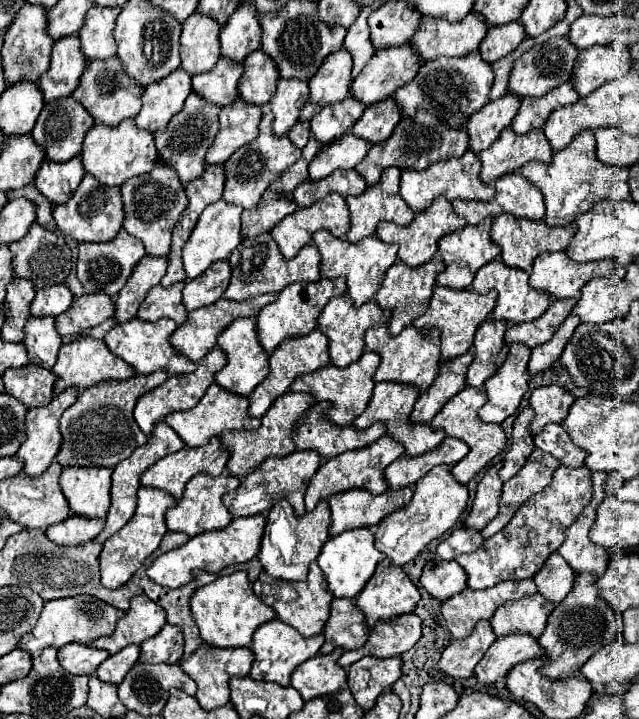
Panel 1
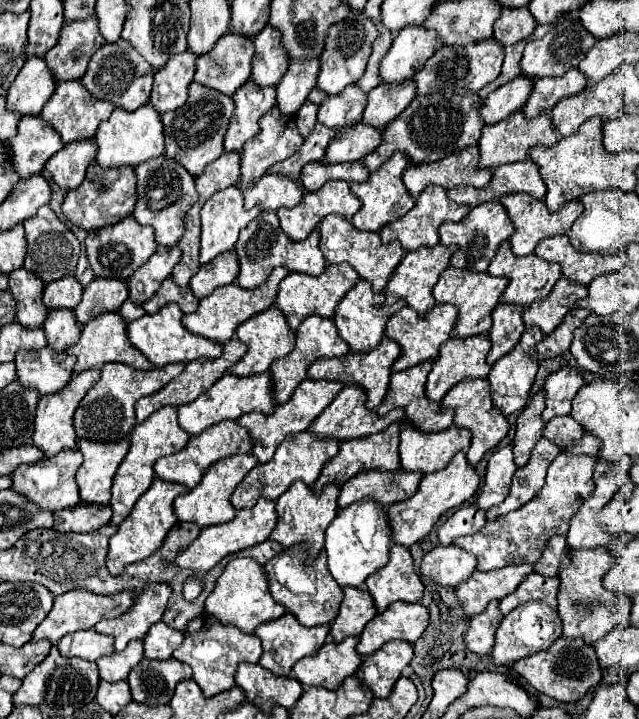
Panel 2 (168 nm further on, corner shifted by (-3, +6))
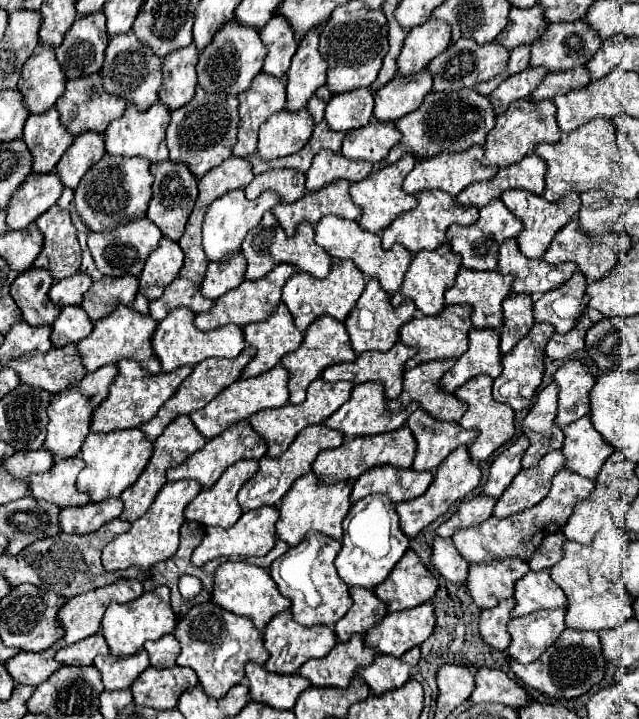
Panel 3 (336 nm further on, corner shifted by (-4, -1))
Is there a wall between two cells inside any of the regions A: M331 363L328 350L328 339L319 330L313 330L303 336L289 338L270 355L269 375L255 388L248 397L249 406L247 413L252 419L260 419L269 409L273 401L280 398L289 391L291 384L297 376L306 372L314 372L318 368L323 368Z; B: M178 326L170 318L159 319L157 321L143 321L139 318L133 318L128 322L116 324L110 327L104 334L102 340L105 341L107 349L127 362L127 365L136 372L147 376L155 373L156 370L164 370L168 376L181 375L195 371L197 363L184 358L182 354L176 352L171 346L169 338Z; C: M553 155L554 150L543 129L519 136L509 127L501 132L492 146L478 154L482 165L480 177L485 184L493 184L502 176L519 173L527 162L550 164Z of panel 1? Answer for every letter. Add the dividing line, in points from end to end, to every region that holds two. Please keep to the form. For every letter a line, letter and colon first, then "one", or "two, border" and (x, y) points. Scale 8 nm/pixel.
A: one
B: one
C: one

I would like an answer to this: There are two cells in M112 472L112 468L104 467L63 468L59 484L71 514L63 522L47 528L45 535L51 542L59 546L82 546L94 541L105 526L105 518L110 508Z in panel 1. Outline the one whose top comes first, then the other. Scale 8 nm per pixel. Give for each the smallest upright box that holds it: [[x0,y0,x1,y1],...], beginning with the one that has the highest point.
[[59,468,112,519],[45,516,105,546]]

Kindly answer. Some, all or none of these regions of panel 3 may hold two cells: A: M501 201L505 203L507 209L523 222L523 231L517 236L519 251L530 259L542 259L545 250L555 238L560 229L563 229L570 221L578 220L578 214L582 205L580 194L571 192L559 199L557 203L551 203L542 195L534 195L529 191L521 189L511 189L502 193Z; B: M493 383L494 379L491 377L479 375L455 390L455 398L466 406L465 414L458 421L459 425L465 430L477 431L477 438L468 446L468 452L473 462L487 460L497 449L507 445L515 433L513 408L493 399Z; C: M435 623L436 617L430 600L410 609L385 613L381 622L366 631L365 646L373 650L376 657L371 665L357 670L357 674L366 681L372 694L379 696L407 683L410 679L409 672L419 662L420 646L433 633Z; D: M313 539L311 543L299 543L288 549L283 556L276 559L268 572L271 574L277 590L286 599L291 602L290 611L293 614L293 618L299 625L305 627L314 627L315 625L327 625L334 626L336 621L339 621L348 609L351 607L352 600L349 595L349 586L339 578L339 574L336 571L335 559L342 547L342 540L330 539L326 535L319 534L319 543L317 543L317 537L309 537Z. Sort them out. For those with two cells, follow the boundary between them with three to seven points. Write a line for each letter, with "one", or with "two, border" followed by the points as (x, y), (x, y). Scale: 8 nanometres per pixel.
A: one
B: one
C: two, border (419, 646), (413, 646), (399, 656), (381, 653), (375, 655)
D: one

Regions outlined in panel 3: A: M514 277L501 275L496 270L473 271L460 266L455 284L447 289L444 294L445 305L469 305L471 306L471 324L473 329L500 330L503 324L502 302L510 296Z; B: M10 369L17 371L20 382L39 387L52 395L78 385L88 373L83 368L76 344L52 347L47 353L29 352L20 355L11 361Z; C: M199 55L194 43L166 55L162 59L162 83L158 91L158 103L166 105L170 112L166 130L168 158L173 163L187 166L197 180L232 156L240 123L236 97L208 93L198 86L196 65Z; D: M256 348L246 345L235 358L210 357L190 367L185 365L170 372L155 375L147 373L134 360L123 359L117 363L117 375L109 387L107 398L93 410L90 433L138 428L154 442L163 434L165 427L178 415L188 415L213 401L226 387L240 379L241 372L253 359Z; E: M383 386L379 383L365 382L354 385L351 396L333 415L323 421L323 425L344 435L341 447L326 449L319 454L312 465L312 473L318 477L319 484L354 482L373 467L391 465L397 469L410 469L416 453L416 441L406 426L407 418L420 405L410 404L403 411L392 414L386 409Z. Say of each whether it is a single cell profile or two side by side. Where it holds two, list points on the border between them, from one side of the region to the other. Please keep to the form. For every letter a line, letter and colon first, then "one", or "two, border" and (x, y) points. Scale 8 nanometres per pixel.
A: one
B: one
C: two, border (197, 85), (193, 96), (185, 104), (170, 112)
D: two, border (192, 367), (191, 371), (159, 407), (156, 413), (137, 427)
E: two, border (405, 426), (378, 434), (344, 438)

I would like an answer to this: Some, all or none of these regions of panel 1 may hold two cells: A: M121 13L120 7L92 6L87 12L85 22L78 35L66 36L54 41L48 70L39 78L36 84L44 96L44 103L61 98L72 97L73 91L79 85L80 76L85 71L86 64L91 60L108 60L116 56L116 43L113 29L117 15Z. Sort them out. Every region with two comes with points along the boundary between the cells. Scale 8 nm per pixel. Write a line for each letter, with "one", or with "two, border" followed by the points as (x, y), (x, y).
A: two, border (78, 35), (80, 51), (88, 60)

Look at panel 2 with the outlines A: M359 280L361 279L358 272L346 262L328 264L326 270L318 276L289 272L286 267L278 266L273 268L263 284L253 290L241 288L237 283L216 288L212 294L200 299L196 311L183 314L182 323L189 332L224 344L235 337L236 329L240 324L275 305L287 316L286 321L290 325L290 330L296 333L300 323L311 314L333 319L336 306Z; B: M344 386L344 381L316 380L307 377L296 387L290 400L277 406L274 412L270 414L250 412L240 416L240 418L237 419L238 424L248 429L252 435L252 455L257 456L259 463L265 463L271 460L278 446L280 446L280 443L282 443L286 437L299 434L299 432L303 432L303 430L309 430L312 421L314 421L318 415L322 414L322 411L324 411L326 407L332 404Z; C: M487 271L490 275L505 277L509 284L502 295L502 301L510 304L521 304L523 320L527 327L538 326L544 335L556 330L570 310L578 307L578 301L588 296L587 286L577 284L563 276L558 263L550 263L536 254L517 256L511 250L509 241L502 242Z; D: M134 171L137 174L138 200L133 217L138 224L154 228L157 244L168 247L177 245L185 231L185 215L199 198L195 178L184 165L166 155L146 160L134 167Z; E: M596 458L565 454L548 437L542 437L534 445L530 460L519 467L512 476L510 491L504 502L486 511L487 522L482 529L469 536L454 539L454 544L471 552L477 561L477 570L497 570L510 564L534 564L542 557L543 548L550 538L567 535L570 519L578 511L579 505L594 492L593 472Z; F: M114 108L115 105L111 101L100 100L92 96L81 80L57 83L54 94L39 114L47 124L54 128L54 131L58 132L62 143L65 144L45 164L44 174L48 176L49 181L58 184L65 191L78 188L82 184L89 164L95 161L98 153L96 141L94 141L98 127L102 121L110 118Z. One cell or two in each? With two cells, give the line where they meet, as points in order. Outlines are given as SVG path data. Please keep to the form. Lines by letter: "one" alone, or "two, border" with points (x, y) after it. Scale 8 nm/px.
A: two, border (289, 272), (278, 284), (275, 304)
B: one
C: two, border (562, 276), (553, 284), (551, 290), (544, 297), (532, 301), (525, 307)
D: one
E: two, border (562, 452), (549, 464), (543, 486), (535, 495), (520, 507), (487, 521)
F: two, border (93, 139), (91, 137), (75, 139), (65, 145)

